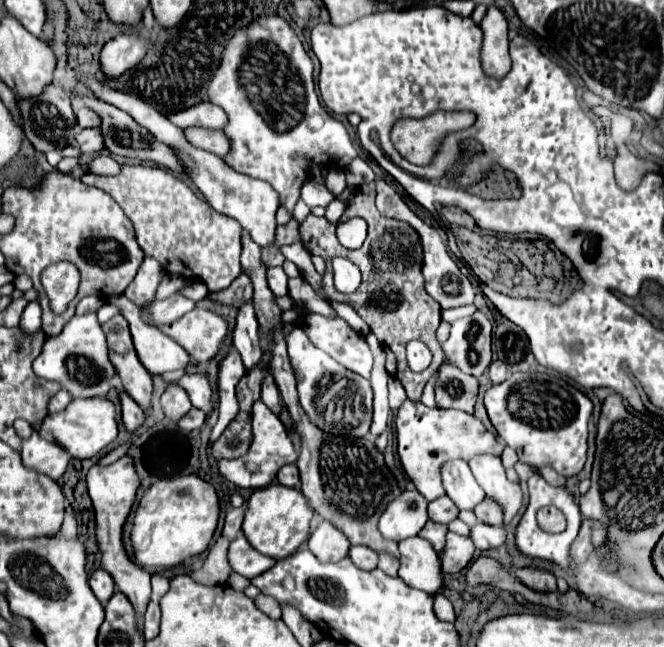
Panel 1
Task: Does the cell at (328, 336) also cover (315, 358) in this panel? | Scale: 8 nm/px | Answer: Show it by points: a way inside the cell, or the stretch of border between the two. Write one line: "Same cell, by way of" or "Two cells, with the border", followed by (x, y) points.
Two cells, with the border (302, 325), (307, 337), (319, 349), (326, 351), (335, 361), (338, 361), (349, 371), (361, 375), (366, 380), (370, 380)

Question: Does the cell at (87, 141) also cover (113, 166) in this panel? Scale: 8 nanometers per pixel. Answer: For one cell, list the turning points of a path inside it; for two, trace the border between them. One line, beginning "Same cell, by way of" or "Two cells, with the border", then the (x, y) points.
Two cells, with the border (87, 173), (85, 165), (96, 154), (105, 151)

